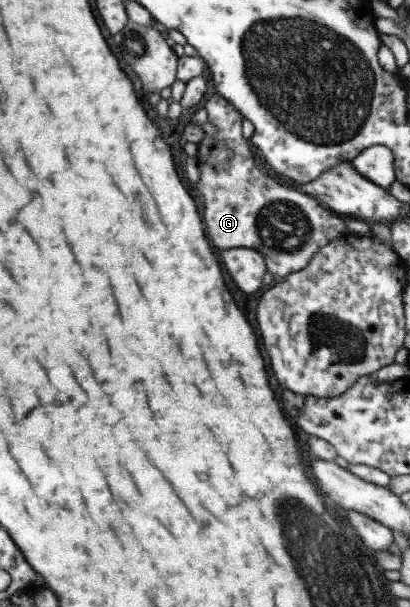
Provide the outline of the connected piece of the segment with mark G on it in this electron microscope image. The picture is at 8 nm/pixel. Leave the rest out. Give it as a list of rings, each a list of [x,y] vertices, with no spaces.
[[[215,93],[204,102],[208,124],[214,126],[216,134],[203,136],[197,145],[197,164],[200,174],[196,182],[196,190],[202,196],[202,222],[210,242],[218,248],[254,248],[258,254],[264,256],[266,272],[272,276],[286,276],[306,266],[310,256],[324,246],[328,240],[349,234],[344,222],[332,218],[332,212],[324,210],[324,206],[310,195],[287,188],[274,182],[266,174],[262,174],[252,157],[252,150],[247,140],[241,136],[242,116],[236,112],[224,98]]]

